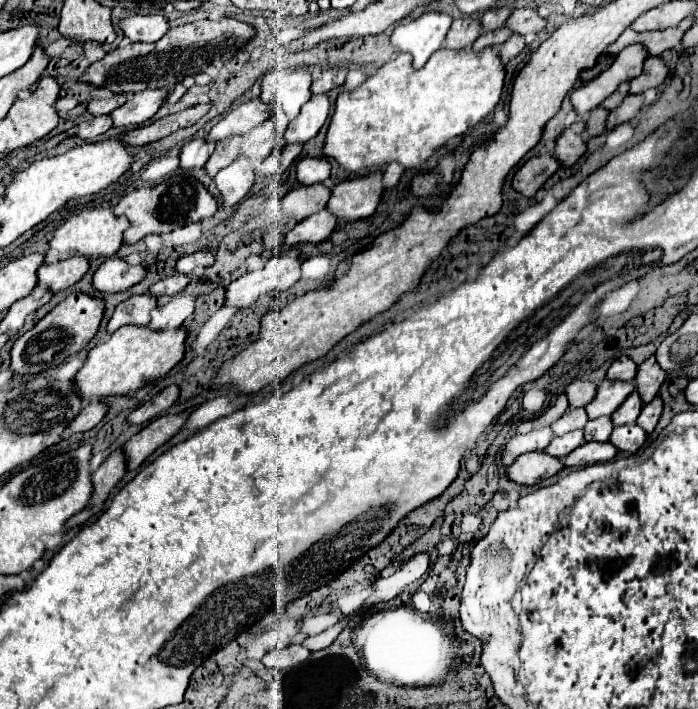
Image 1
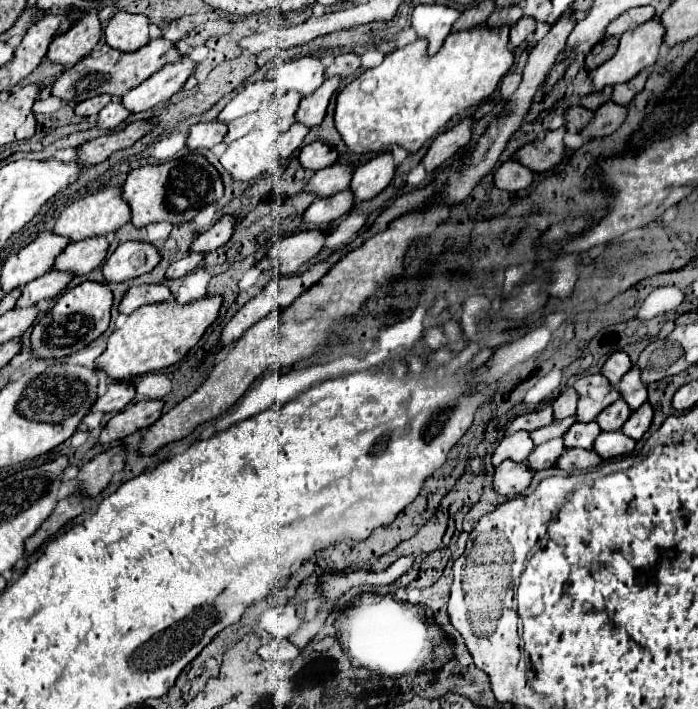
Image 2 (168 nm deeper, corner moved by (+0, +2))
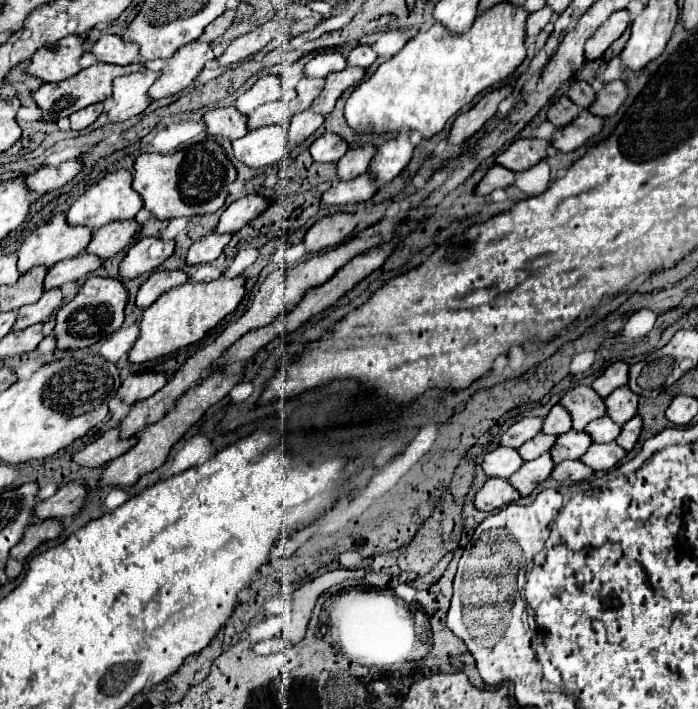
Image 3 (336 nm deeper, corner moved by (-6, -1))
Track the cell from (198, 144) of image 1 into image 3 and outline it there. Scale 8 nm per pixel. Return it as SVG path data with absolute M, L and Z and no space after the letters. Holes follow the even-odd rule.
M235 105L229 107L217 107L217 109L209 109L203 117L203 121L207 123L207 133L211 137L225 137L229 141L235 141L239 137L243 137L249 129L247 129L247 115L241 115Z

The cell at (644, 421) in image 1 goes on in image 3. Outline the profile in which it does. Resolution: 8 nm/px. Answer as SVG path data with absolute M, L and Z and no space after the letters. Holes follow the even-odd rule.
M635 415L631 421L627 421L621 427L621 433L617 437L617 445L623 447L625 451L631 451L633 445L637 443L637 439L639 439L639 433L641 433L641 417Z

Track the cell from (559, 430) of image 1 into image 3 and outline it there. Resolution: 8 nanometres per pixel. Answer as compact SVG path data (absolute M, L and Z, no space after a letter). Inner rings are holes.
M539 433L537 437L533 437L533 439L529 439L525 445L521 445L521 447L517 449L517 453L521 455L523 461L537 459L539 455L547 453L547 451L553 447L555 439L557 439L557 437L553 437L553 435L543 435L543 433Z

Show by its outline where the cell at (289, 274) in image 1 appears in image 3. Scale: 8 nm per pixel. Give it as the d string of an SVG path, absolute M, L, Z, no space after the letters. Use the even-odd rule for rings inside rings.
M335 213L329 217L323 217L317 221L305 235L305 245L309 247L309 253L319 253L327 247L335 247L343 243L353 229L357 227L357 219L353 213Z

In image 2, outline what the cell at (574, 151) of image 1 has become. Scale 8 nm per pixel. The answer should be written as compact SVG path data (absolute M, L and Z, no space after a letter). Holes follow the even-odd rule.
M565 126L547 132L543 142L533 142L523 146L517 152L517 160L535 172L545 172L559 166L565 158L565 144L563 144L565 132L567 132Z

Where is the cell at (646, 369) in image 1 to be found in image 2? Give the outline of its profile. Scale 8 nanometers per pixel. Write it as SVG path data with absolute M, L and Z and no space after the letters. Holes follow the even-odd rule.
M631 368L623 378L621 382L617 384L619 392L621 392L621 398L625 402L629 402L629 406L633 410L641 408L645 402L647 402L647 386L643 384L643 380L639 378L639 368Z

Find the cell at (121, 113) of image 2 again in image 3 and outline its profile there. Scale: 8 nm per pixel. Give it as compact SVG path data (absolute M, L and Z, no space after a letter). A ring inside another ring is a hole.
M141 67L139 71L117 77L113 81L113 107L107 111L109 121L127 121L129 117L135 117L147 109L151 103L147 91L159 77L159 71L151 71L147 67Z

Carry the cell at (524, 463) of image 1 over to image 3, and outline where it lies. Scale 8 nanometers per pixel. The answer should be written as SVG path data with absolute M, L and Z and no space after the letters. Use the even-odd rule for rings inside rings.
M487 479L485 485L475 493L473 505L479 511L491 513L493 509L501 509L509 503L515 503L519 499L519 493L511 485L507 485L505 479Z

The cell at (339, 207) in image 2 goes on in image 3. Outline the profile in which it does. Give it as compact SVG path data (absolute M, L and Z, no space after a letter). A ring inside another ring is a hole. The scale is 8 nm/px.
M369 169L367 173L363 173L361 177L355 177L351 181L335 181L331 185L331 189L323 193L323 203L333 205L333 207L343 207L343 205L361 203L361 201L365 203L377 191L373 179L375 177Z

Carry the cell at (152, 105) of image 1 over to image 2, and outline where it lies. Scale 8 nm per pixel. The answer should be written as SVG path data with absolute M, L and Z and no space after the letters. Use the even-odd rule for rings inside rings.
M183 56L181 62L163 66L163 70L141 82L137 88L129 90L121 98L121 104L127 110L131 110L131 114L147 112L157 104L167 102L175 92L179 92L185 80L191 76L191 72L193 72L193 62L189 60L189 56Z

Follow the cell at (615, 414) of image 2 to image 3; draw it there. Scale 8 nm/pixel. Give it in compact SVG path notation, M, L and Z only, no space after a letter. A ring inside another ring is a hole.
M601 417L597 421L591 421L585 427L585 433L591 437L593 443L611 443L617 439L617 435L621 433L621 427L617 427L613 421L609 421L609 417Z

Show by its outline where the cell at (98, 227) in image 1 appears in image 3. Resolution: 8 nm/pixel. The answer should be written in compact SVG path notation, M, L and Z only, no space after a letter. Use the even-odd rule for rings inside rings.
M119 169L113 173L107 173L101 181L97 181L95 185L91 185L67 211L67 221L71 225L85 225L91 229L99 229L111 221L117 219L133 219L137 215L137 211L143 207L143 199L141 195L131 187L133 175L127 169Z

